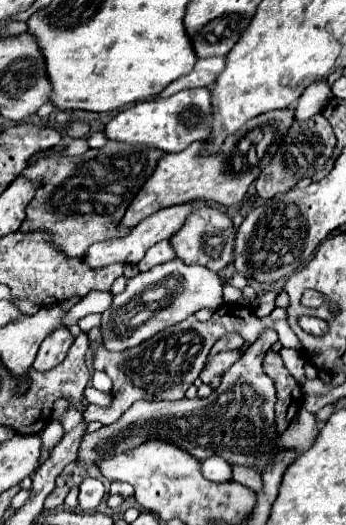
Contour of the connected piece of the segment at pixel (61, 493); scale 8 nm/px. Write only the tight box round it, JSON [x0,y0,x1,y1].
[44,486,69,509]

